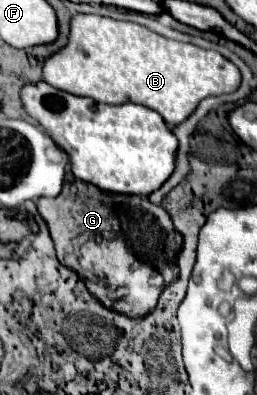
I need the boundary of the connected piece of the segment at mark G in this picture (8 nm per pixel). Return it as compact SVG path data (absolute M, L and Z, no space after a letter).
M76 180L70 184L66 182L56 198L40 198L38 210L50 228L52 240L56 242L58 258L64 266L70 266L66 262L66 256L70 254L72 242L78 240L80 266L76 266L76 274L84 280L88 292L94 298L98 298L108 310L114 310L128 318L144 318L156 308L162 290L180 276L176 258L182 250L182 236L174 228L170 214L162 206L152 204L144 196L110 194L110 192L102 192L94 184Z

